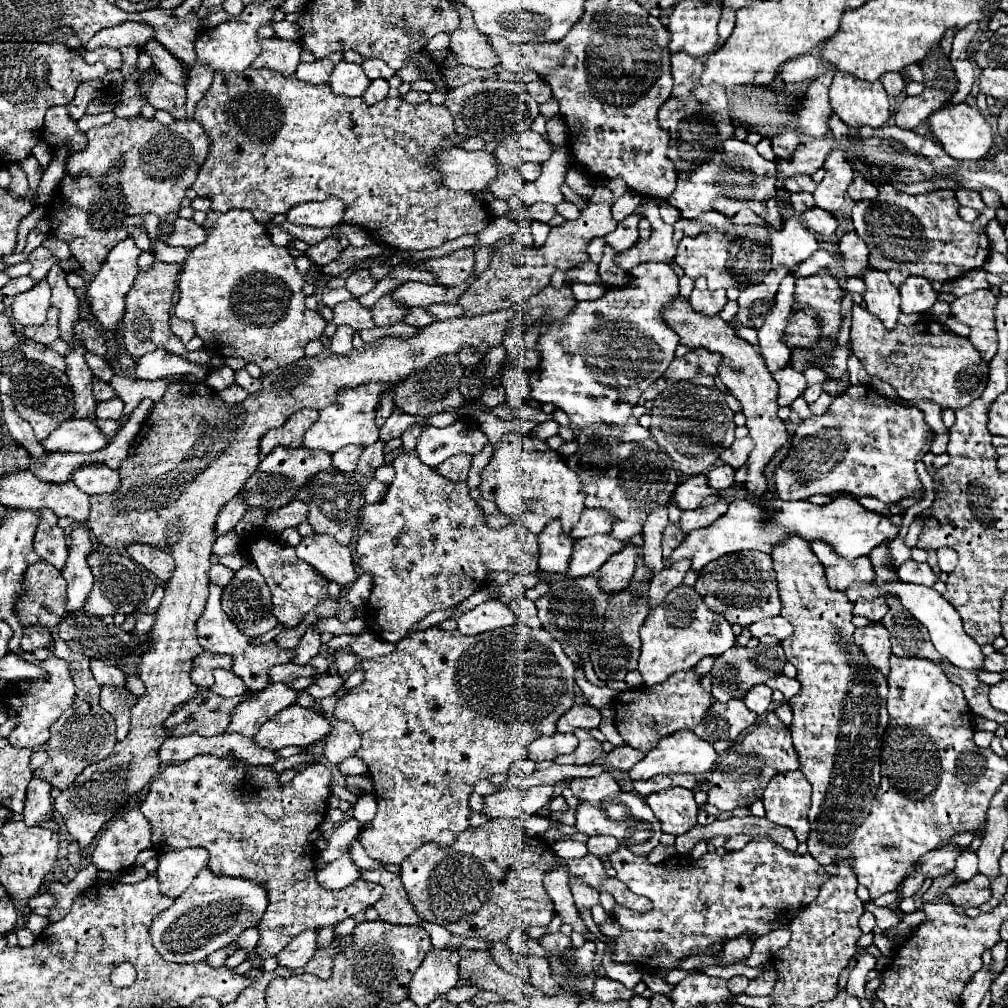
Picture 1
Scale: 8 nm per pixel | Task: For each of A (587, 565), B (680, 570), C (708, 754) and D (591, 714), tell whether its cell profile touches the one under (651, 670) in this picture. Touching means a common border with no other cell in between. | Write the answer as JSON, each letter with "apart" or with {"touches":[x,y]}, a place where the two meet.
{"A":"apart","B":{"touches":[666,594]},"C":"apart","D":"apart"}

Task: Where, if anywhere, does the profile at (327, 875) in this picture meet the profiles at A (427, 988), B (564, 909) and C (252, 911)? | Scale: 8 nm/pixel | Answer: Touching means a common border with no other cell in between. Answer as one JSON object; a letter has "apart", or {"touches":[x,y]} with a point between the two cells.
{"A":"apart","B":"apart","C":"apart"}

